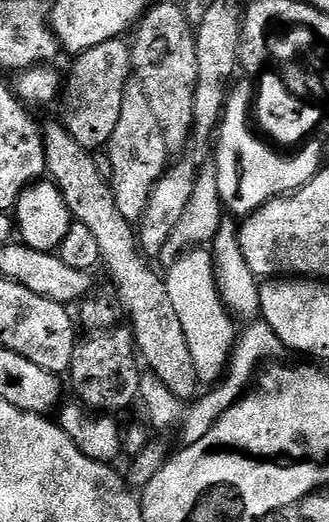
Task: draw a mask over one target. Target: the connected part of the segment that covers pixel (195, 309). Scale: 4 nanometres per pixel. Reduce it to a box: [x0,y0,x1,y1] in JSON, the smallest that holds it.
[165,250,269,446]

